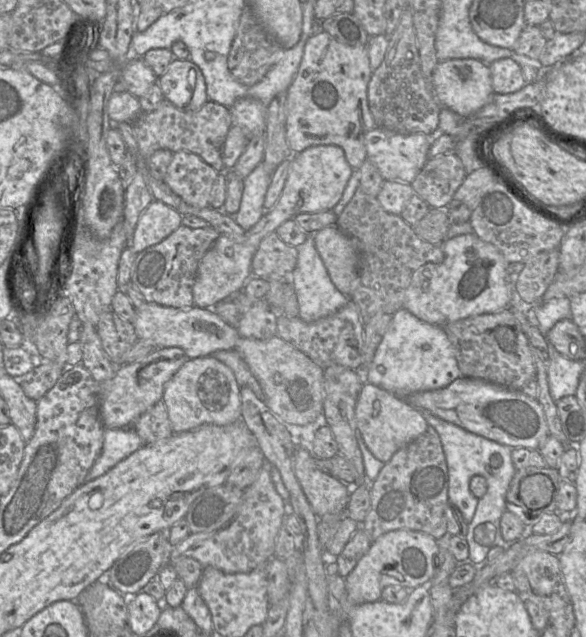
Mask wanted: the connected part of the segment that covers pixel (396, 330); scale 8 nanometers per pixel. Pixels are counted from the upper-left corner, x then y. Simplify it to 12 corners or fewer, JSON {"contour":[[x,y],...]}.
{"contour":[[393,314],[365,383],[399,398],[461,376],[444,329]]}

